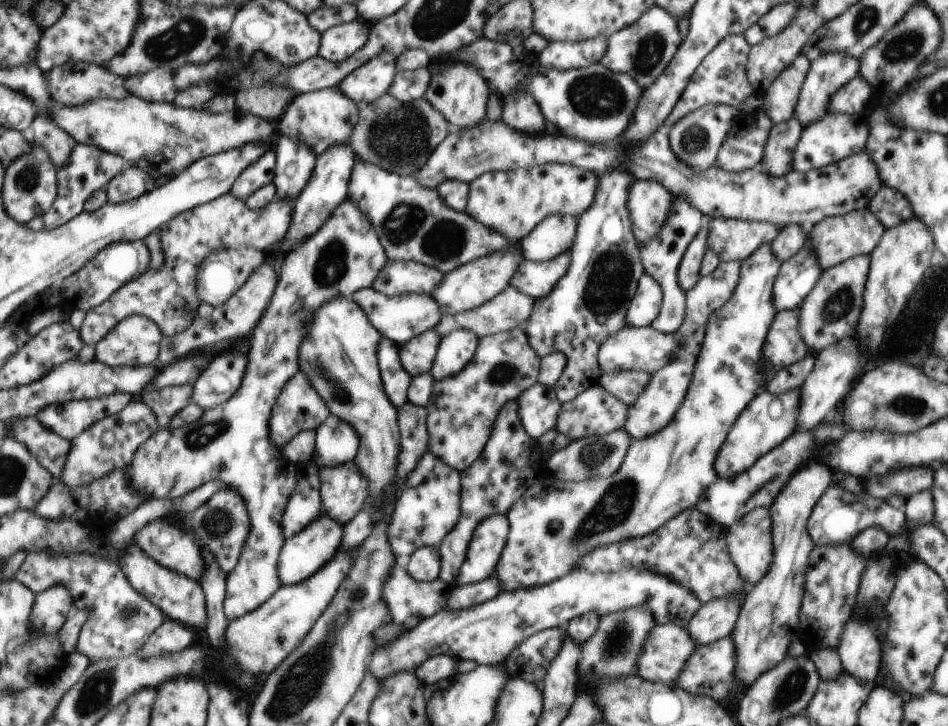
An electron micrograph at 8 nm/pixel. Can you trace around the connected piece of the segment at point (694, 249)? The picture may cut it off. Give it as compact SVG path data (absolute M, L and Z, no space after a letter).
M708 221L690 242L681 258L677 279L681 289L687 293L701 279L701 262L707 250Z

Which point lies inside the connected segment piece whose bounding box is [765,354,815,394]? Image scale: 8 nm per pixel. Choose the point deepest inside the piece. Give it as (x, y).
(793, 376)

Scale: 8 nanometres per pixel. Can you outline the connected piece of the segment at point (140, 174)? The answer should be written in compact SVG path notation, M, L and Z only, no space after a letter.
M127 165L126 169L117 174L106 187L107 202L123 203L141 197L157 186L156 180L146 171L137 166Z

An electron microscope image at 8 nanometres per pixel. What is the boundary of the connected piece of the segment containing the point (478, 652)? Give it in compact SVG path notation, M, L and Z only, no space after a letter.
M574 568L567 575L541 587L500 592L494 600L480 606L460 609L458 612L440 612L402 636L398 635L389 643L378 646L368 668L375 679L383 681L400 671L414 672L424 660L438 654L464 660L468 658L479 665L500 666L523 640L537 632L556 627L566 630L573 618L589 612L595 612L601 619L640 605L647 606L656 624L674 623L685 628L700 610L701 602L677 582L648 569L591 573L586 569Z

